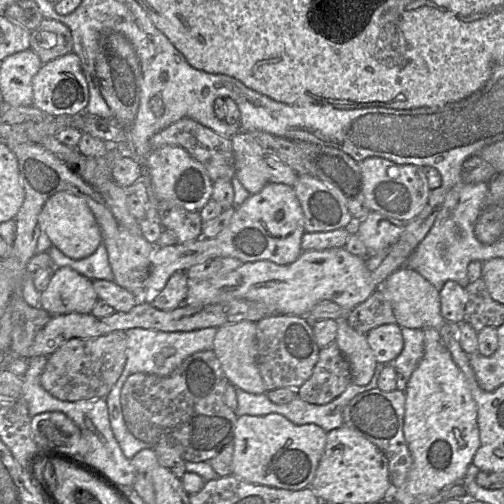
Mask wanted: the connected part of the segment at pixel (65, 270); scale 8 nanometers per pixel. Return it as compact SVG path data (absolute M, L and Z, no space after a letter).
M68 266L55 267L40 295L41 308L51 316L89 314L98 300L93 282Z

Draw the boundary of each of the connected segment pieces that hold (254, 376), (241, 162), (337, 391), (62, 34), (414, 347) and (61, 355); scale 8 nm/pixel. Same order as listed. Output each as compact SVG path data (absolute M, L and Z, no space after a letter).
M244 320L220 326L213 351L229 383L252 394L267 392L257 366L255 322Z
M239 131L231 140L235 176L250 194L258 193L269 182L265 152L246 131Z
M334 341L319 350L312 374L297 389L297 396L307 403L324 405L343 393L350 383L349 363Z
M44 18L40 25L31 31L31 47L45 64L62 57L73 50L70 28L64 23Z
M401 327L401 334L403 349L391 364L408 381L424 354L424 330Z
M116 330L91 338L72 338L47 357L40 376L41 386L52 396L63 401L79 401L105 398L120 377L127 359L127 336L125 331Z

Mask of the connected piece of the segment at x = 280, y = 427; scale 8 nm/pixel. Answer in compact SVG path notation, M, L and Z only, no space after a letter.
M281 414L242 415L234 431L232 475L252 484L298 491L309 487L326 445L327 432L316 424L295 425Z

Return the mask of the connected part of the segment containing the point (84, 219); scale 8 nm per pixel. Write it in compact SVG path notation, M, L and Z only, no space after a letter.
M69 191L56 192L46 200L39 214L38 223L52 245L73 259L88 257L96 251L103 240L100 226L85 200Z

